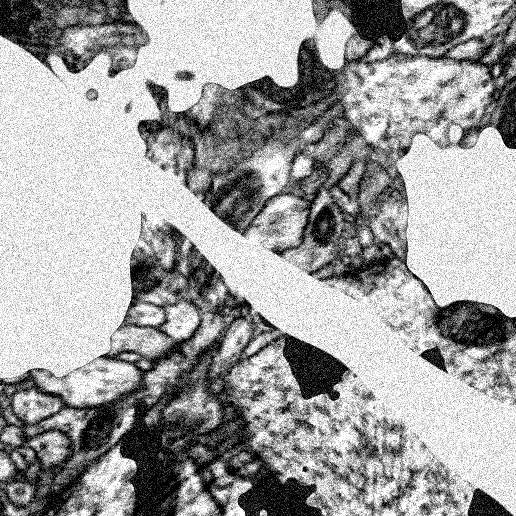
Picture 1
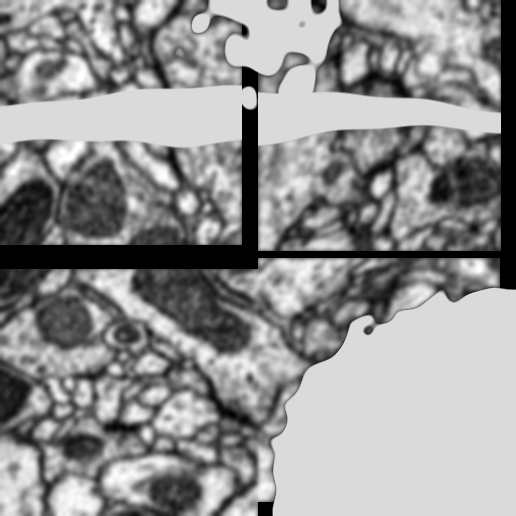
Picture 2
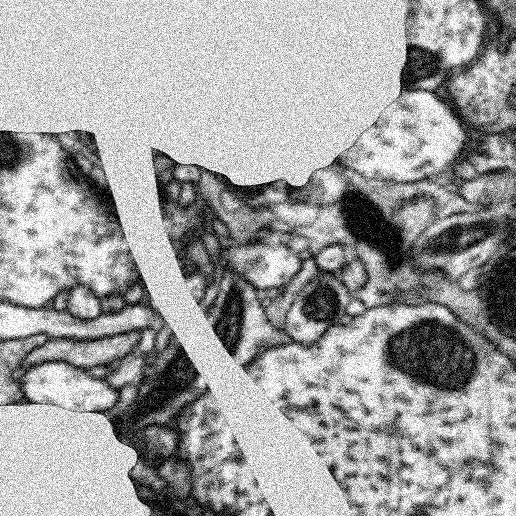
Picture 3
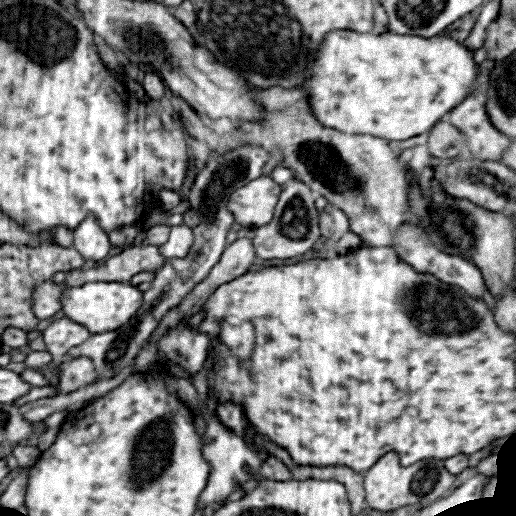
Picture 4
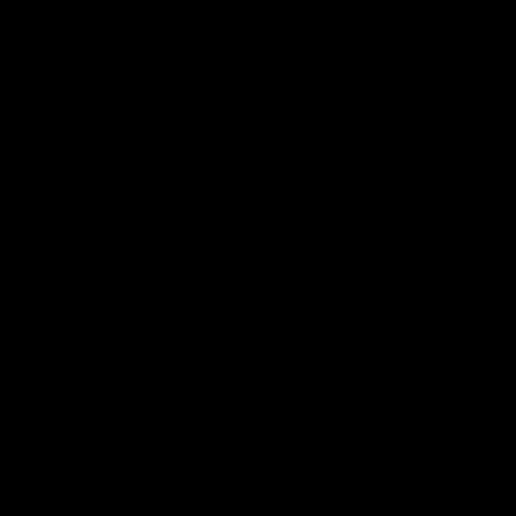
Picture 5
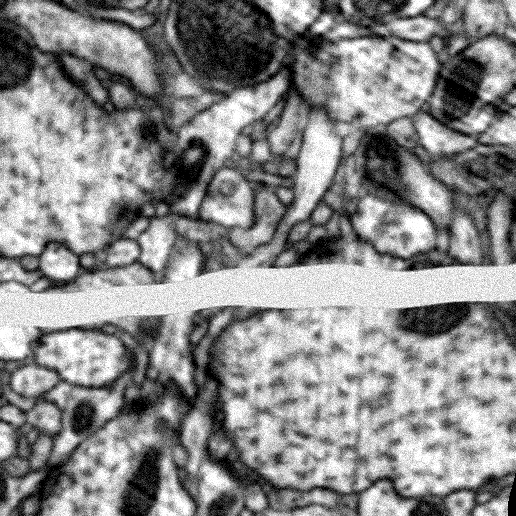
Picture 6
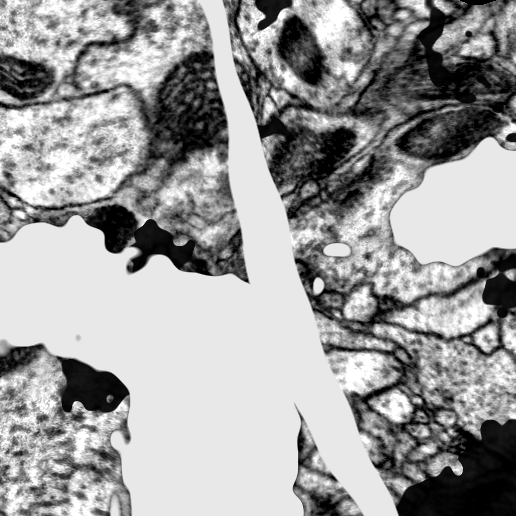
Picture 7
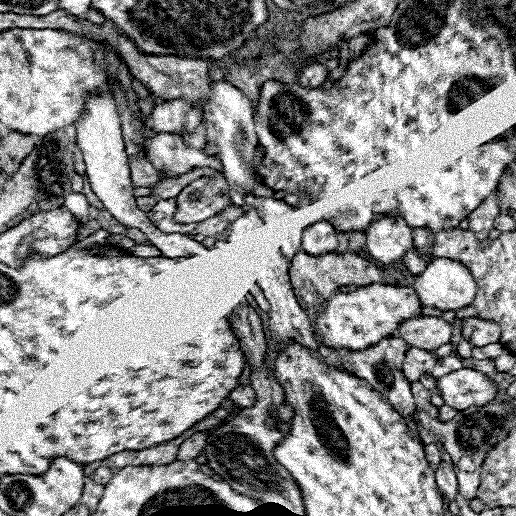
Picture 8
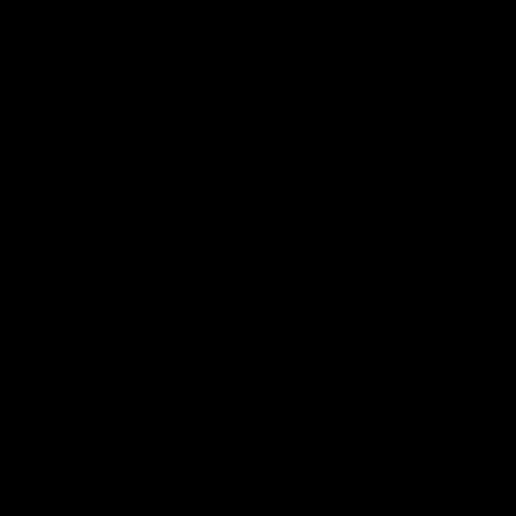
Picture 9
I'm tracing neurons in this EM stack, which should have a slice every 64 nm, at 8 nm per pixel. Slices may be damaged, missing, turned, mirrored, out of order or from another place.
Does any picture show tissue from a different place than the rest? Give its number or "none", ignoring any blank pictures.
2

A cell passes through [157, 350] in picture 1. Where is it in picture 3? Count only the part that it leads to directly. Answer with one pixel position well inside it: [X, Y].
[86, 355]

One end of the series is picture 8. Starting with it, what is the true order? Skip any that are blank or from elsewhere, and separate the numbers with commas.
8, 6, 1, 4, 7, 3

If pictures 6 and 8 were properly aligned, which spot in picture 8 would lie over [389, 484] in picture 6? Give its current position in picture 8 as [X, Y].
[57, 463]

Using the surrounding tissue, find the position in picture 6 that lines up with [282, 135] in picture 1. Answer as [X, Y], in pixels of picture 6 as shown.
[230, 110]

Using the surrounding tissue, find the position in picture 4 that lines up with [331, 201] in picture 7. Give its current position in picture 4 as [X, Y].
[132, 102]

